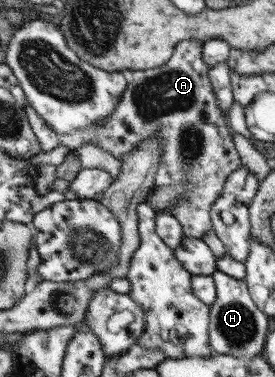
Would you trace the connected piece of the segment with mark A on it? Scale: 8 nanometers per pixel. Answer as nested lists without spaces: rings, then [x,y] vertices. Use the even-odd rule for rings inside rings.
[[[183,40],[177,43],[171,59],[162,66],[134,72],[133,82],[123,92],[114,114],[106,122],[84,130],[57,133],[30,101],[26,103],[26,113],[43,151],[53,151],[61,145],[73,151],[85,143],[95,143],[123,162],[144,139],[156,137],[160,143],[160,159],[153,187],[186,181],[188,186],[182,198],[175,200],[174,206],[170,207],[170,214],[180,224],[183,236],[195,239],[201,239],[205,231],[212,230],[209,208],[221,193],[225,178],[241,166],[232,144],[231,130],[217,107],[208,78],[209,67],[202,60],[201,46],[201,41]]]

